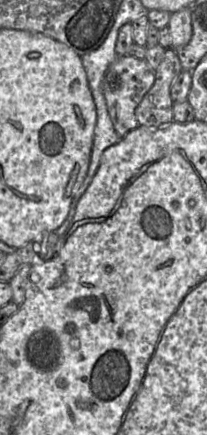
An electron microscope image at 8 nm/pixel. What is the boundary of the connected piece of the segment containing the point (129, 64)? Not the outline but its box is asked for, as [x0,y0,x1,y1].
[102,56,155,139]

